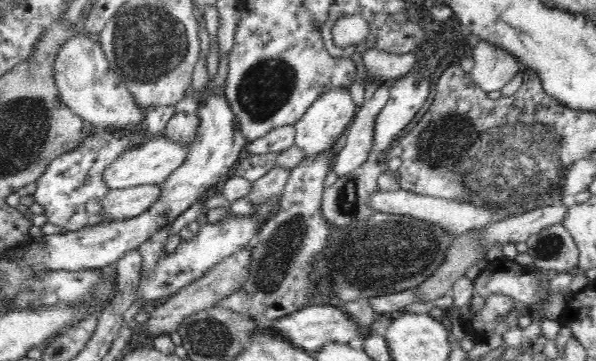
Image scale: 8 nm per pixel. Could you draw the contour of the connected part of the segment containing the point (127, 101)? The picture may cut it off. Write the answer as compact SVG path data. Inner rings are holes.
M86 32L76 33L67 39L53 61L53 78L61 102L71 112L95 126L115 129L132 129L144 123L143 113L134 101L127 84L113 71L98 41L92 41Z

